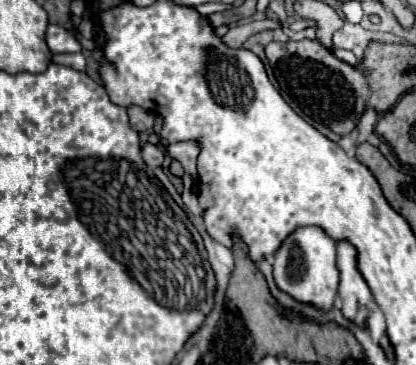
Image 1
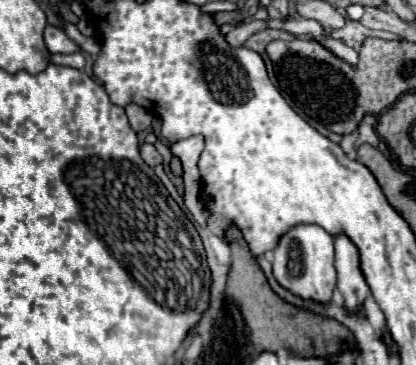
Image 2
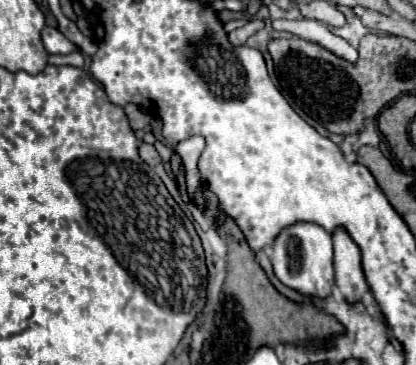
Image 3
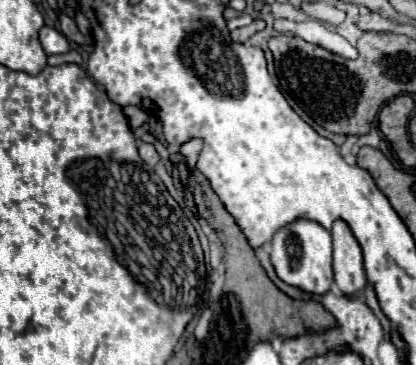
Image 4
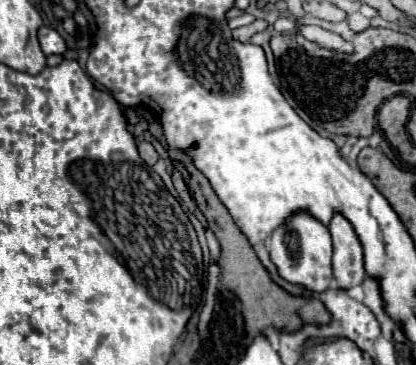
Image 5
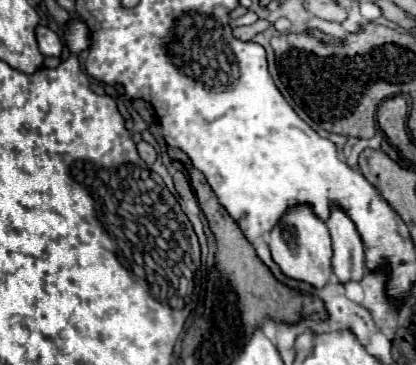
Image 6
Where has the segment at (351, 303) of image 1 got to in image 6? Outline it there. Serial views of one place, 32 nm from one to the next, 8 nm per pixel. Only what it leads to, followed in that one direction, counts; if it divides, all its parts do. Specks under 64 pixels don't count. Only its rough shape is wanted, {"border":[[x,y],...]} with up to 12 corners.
{"border":[[332,208],[332,270],[340,284],[366,272],[352,220]]}

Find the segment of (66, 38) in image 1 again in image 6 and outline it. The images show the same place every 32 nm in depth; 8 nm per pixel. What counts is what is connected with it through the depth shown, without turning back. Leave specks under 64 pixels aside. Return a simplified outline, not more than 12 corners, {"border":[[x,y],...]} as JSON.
{"border":[[48,26],[36,30],[40,52],[60,56],[62,38]]}

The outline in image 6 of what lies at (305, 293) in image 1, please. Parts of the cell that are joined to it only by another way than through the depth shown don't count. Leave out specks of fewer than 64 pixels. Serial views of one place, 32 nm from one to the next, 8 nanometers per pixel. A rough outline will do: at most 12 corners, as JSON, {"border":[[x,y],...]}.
{"border":[[310,206],[288,210],[268,234],[286,278],[332,280],[330,234]]}

